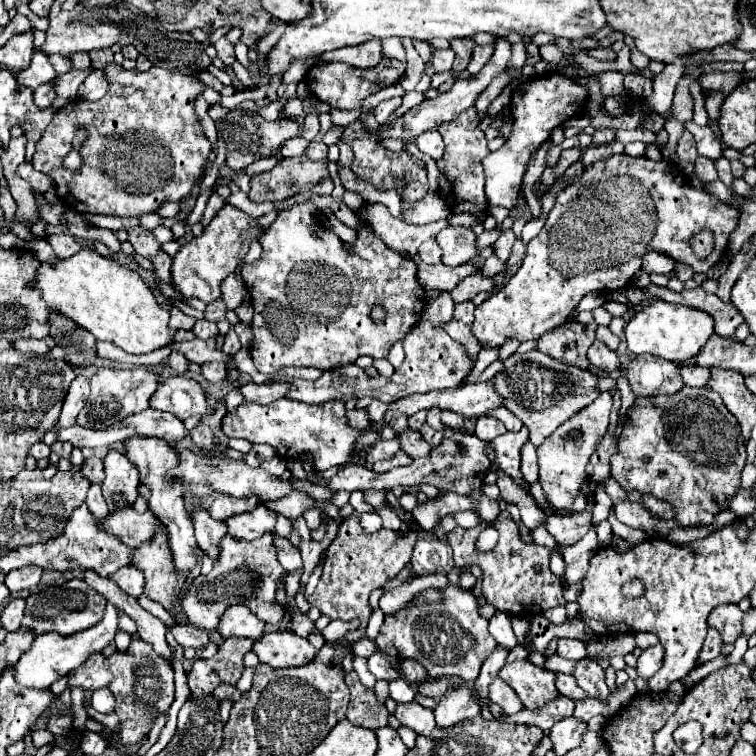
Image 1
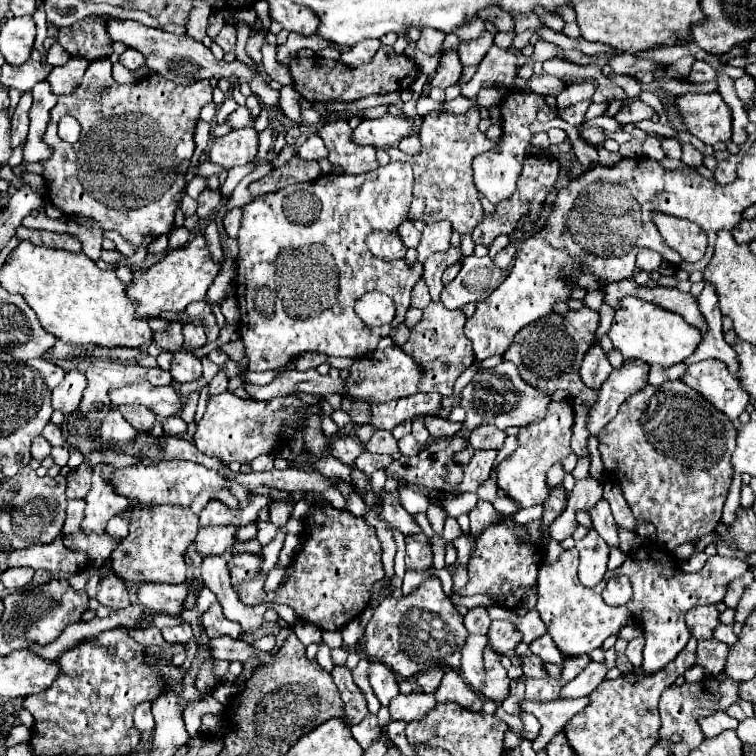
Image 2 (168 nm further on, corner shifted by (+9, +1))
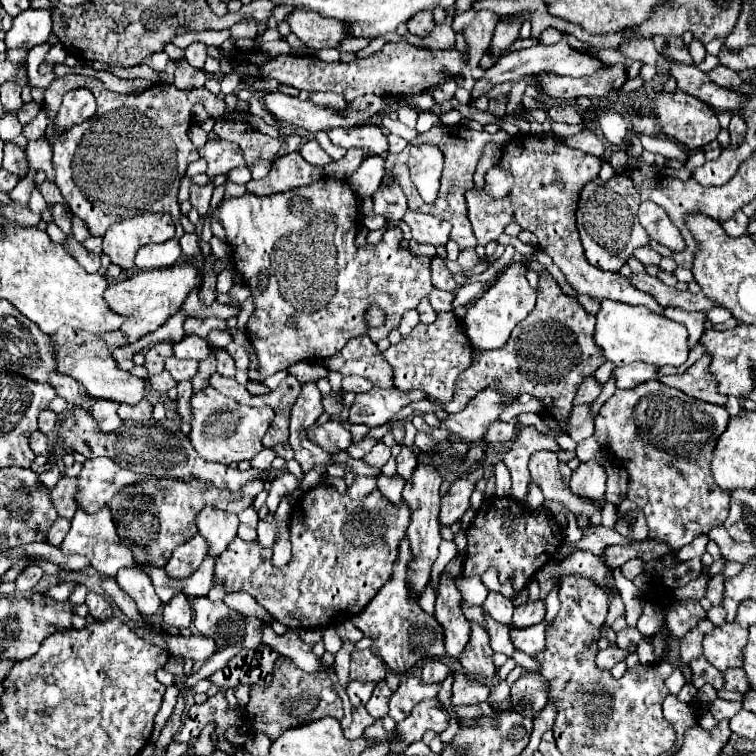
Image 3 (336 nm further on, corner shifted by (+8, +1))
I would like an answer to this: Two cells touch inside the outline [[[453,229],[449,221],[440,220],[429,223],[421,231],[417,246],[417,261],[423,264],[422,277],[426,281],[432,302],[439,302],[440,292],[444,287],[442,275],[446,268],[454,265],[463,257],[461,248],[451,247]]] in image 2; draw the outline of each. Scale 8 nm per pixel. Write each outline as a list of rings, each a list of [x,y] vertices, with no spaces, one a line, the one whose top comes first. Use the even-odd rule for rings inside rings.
[[[440,220],[426,225],[424,231],[421,231],[420,242],[416,248],[417,261],[423,264],[429,255],[450,249],[452,232],[453,229],[449,221]]]
[[[450,247],[447,251],[429,255],[423,263],[424,271],[422,277],[426,281],[432,302],[439,302],[440,292],[444,287],[442,275],[446,268],[454,265],[458,259],[463,257],[461,248]]]

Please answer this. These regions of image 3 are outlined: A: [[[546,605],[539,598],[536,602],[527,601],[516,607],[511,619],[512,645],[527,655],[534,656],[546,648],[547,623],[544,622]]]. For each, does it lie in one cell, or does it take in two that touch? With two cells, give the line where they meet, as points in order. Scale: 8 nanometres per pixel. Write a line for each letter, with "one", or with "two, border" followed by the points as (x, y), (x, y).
A: two, border (544, 623), (538, 622), (528, 627), (512, 628)

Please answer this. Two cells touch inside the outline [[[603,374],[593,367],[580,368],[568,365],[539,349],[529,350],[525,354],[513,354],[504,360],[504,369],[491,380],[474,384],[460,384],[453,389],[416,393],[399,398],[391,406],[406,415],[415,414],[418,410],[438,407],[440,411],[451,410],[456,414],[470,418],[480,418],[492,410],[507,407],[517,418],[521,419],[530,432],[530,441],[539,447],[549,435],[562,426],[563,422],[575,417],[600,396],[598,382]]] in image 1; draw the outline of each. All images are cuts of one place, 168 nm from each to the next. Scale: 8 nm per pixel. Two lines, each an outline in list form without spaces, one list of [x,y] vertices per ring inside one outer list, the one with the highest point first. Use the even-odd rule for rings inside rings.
[[[539,349],[529,350],[525,354],[513,354],[504,360],[504,369],[499,372],[495,378],[495,384],[499,394],[506,399],[505,407],[511,410],[517,418],[521,419],[524,426],[527,426],[530,432],[530,441],[534,446],[539,447],[549,435],[562,426],[563,422],[575,417],[578,412],[586,409],[600,396],[598,382],[601,380],[603,374],[596,371],[593,367],[580,368],[575,365],[568,365],[556,358],[548,356],[548,354],[540,353]]]
[[[491,378],[485,382],[460,384],[453,389],[410,394],[395,400],[391,406],[407,417],[418,410],[438,407],[440,411],[451,410],[472,419],[488,415],[492,410],[504,407],[505,403],[506,399],[499,394],[495,378]]]

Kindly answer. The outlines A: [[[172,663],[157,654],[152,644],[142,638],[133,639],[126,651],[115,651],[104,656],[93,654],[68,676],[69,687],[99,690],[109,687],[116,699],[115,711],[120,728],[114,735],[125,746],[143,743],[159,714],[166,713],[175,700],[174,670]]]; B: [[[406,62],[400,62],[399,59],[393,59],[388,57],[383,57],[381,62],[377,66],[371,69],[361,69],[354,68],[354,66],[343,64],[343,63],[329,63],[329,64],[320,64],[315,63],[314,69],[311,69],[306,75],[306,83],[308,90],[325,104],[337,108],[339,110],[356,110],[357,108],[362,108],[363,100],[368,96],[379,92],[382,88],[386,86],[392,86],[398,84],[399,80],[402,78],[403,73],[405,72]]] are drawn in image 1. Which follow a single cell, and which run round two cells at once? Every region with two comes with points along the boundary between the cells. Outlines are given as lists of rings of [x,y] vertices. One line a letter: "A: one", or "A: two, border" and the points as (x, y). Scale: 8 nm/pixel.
A: one
B: one

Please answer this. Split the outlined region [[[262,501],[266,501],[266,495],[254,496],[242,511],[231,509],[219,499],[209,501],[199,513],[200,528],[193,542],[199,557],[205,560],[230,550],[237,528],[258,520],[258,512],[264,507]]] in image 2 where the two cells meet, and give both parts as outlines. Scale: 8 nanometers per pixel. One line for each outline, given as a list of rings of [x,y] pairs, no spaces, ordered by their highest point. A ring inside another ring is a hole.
[[[266,495],[264,497],[254,496],[250,504],[241,511],[239,508],[231,509],[219,499],[212,499],[199,513],[199,526],[201,528],[209,528],[209,526],[245,527],[258,520],[258,512],[264,507],[262,501],[266,501]]]
[[[209,526],[199,528],[194,539],[196,553],[205,560],[206,557],[222,556],[224,551],[234,545],[234,536],[237,528],[227,526]]]

